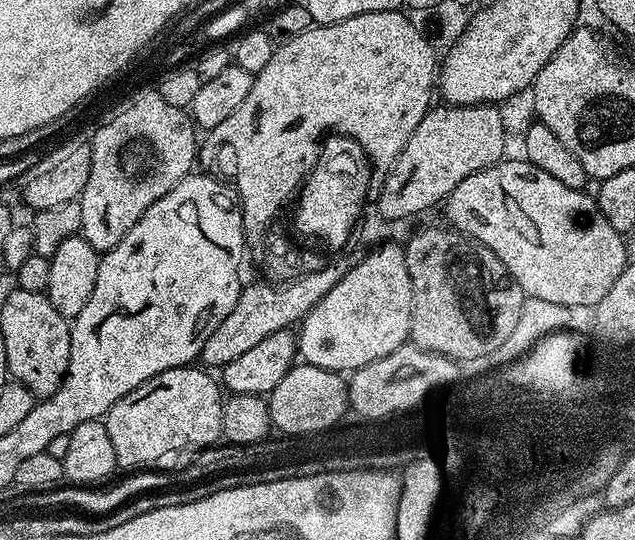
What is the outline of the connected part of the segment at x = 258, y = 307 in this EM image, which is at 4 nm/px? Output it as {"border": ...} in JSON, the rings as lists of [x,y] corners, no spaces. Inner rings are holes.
{"border":[[[353,257],[338,258],[335,262],[327,261],[316,272],[308,272],[308,276],[300,276],[295,282],[271,284],[269,281],[261,280],[262,282],[256,283],[255,286],[243,285],[242,293],[238,295],[238,302],[232,308],[232,312],[228,312],[228,316],[220,320],[220,328],[216,328],[216,332],[212,332],[208,340],[204,340],[201,361],[206,361],[207,367],[227,366],[232,360],[236,360],[236,356],[256,348],[256,344],[260,344],[264,336],[290,330],[293,322],[294,325],[301,323],[310,310],[316,308],[316,304],[320,304],[320,300],[324,300],[324,296],[328,296],[328,292],[332,292],[332,288],[340,284],[340,280],[344,280],[344,276],[354,264]]]}

